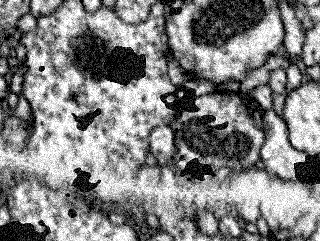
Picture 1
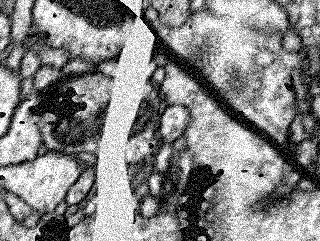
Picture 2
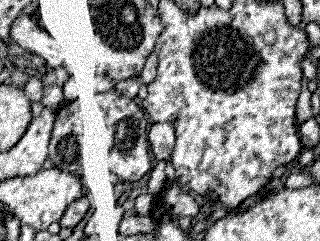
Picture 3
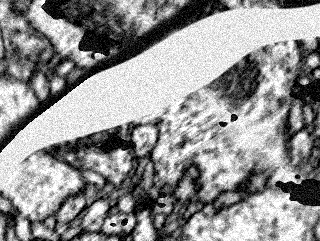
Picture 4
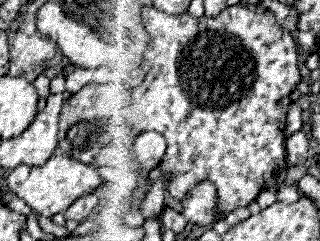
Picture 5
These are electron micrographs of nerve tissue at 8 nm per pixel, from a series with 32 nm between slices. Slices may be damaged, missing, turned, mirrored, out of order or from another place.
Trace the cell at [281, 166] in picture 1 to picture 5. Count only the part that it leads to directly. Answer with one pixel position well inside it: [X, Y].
[34, 147]

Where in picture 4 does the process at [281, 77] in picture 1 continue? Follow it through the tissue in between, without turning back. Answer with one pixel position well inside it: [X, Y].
[38, 83]

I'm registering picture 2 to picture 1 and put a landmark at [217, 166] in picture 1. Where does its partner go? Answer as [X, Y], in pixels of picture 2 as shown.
[90, 150]

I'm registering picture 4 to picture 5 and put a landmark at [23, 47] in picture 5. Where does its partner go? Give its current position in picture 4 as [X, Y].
[17, 42]

